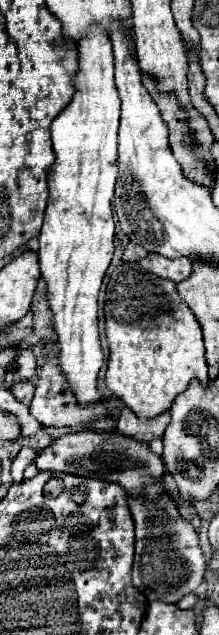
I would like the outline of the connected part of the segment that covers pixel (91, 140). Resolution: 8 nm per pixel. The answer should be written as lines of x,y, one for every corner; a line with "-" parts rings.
91,32
79,46
75,96
51,124
57,158
47,172
49,202
39,234
39,266
53,314
51,330
57,336
57,366
81,408
101,404
97,374
103,366
103,348
97,326
97,294
113,258
111,198
119,176
117,132
119,94
113,82
111,40
103,32

